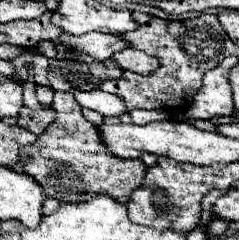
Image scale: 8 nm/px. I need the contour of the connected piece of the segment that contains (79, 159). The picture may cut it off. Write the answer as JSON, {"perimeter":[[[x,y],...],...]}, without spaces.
{"perimeter":[[[55,92],[51,106],[57,110],[57,118],[41,136],[37,136],[35,144],[19,150],[21,168],[39,180],[45,196],[57,198],[59,202],[85,202],[99,190],[105,190],[119,202],[127,202],[131,192],[139,188],[145,178],[147,166],[143,160],[115,158],[113,154],[101,150],[98,127],[83,118],[81,108],[71,92]]]}

